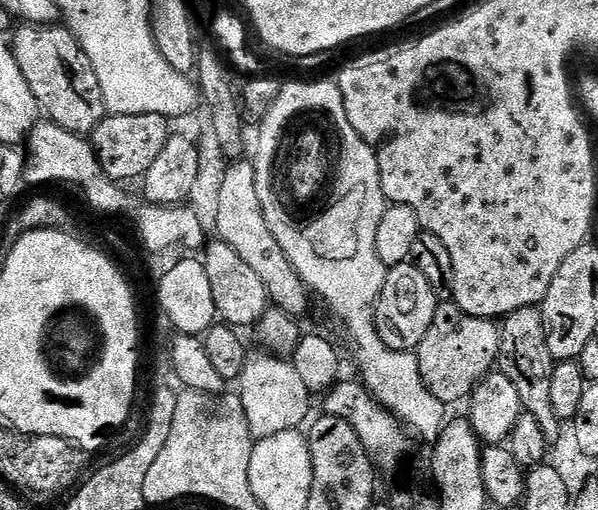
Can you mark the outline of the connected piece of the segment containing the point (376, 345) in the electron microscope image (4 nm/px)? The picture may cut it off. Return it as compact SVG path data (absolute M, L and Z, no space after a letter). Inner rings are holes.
M335 80L332 81L284 81L280 87L280 94L274 100L269 109L263 124L258 129L258 147L254 164L256 167L256 182L258 183L258 200L262 202L262 215L266 215L266 223L270 231L274 231L274 239L278 239L278 247L286 251L290 263L300 276L301 281L308 286L313 294L316 293L324 300L324 305L344 324L344 329L348 332L348 345L352 348L352 357L356 360L356 365L360 368L358 374L359 380L366 386L369 394L375 397L381 405L390 413L395 413L397 419L401 421L413 434L417 433L422 440L427 443L434 443L440 438L440 433L446 424L446 406L422 383L422 375L418 367L418 359L415 352L410 353L393 353L382 343L382 339L376 330L376 305L377 299L380 298L382 287L386 283L390 272L389 266L378 259L378 251L374 247L374 238L378 235L378 223L382 221L382 215L386 208L384 192L380 186L380 172L376 162L376 150L366 144L350 127L350 119L346 119L346 107L342 103L342 91ZM307 109L317 109L320 113L325 113L330 120L336 124L336 129L340 132L340 141L348 148L348 173L352 176L352 185L356 189L361 189L360 197L352 201L352 205L335 205L329 204L326 211L312 226L309 227L308 233L303 233L297 222L293 220L284 204L276 200L276 188L272 185L272 167L276 164L276 152L280 142L291 125L292 116L295 113L304 113Z

